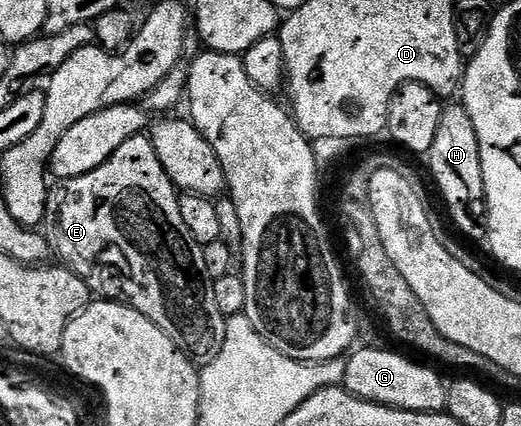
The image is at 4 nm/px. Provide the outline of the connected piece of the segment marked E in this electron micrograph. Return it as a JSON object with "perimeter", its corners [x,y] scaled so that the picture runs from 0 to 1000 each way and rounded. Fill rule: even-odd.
{"perimeter":[[[278,315],[253,319],[250,329],[236,333],[236,343],[228,343],[228,352],[221,352],[221,362],[213,362],[213,371],[205,371],[205,380],[198,380],[198,390],[190,390],[152,418],[119,423],[107,437],[94,444],[83,523],[83,552],[94,566],[100,599],[104,603],[111,601],[117,608],[111,613],[123,627],[134,629],[171,674],[173,688],[180,697],[198,704],[221,704],[226,714],[240,714],[246,723],[267,728],[267,737],[274,737],[274,746],[298,756],[298,765],[305,765],[305,775],[313,775],[313,784],[321,784],[321,793],[328,793],[332,810],[369,854],[374,859],[403,854],[418,836],[420,822],[428,822],[436,746],[428,737],[420,737],[420,718],[413,718],[409,669],[397,653],[393,627],[390,624],[390,580],[374,568],[374,559],[367,559],[367,540],[359,540],[351,509],[344,505],[344,474],[340,472],[344,446],[328,427],[321,399],[313,399],[313,380],[305,380],[305,362],[298,362],[298,343],[292,326]]]}

